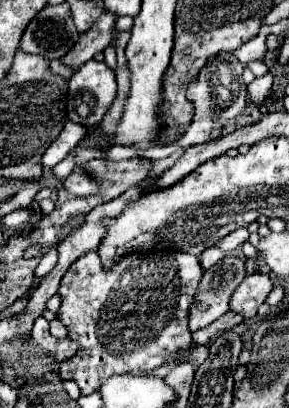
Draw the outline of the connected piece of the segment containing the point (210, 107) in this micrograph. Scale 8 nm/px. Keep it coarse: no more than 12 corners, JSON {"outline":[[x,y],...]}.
{"outline":[[213,55],[187,89],[195,115],[181,149],[221,137],[247,105],[243,65]]}

